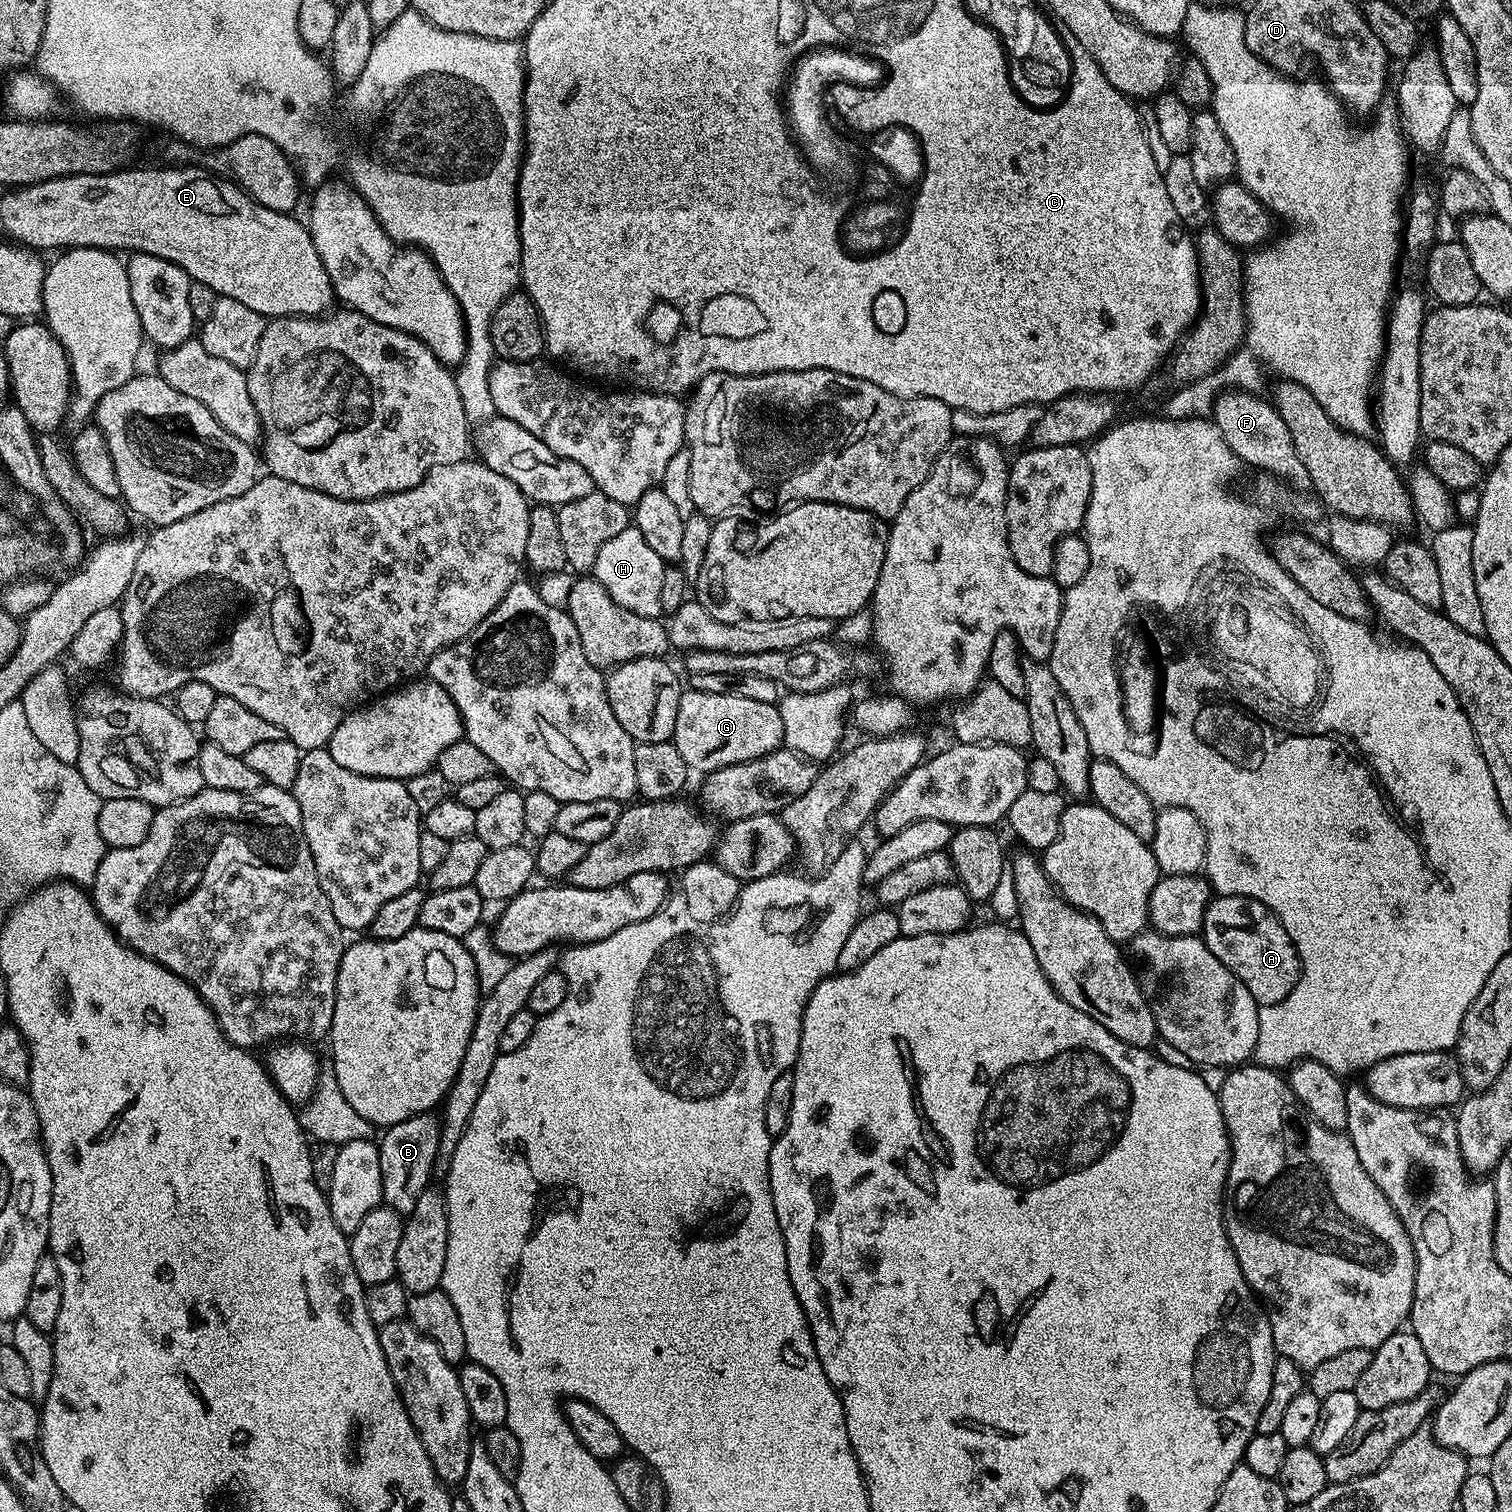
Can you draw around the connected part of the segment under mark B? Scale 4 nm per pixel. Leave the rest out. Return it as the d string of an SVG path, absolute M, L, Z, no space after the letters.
M425 1114L411 1116L383 1129L384 1137L378 1140L382 1173L382 1202L401 1216L414 1210L418 1198L429 1187L434 1164L440 1152L440 1116Z

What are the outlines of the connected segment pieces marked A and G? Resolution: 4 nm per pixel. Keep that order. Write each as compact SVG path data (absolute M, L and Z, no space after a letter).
M1221 896L1213 899L1204 915L1204 945L1254 994L1257 1004L1277 1004L1290 994L1300 977L1300 959L1290 934L1279 918L1262 902L1248 896Z
M681 691L671 743L693 773L707 774L722 766L750 762L776 751L784 743L782 714L776 704L754 702L734 694Z

